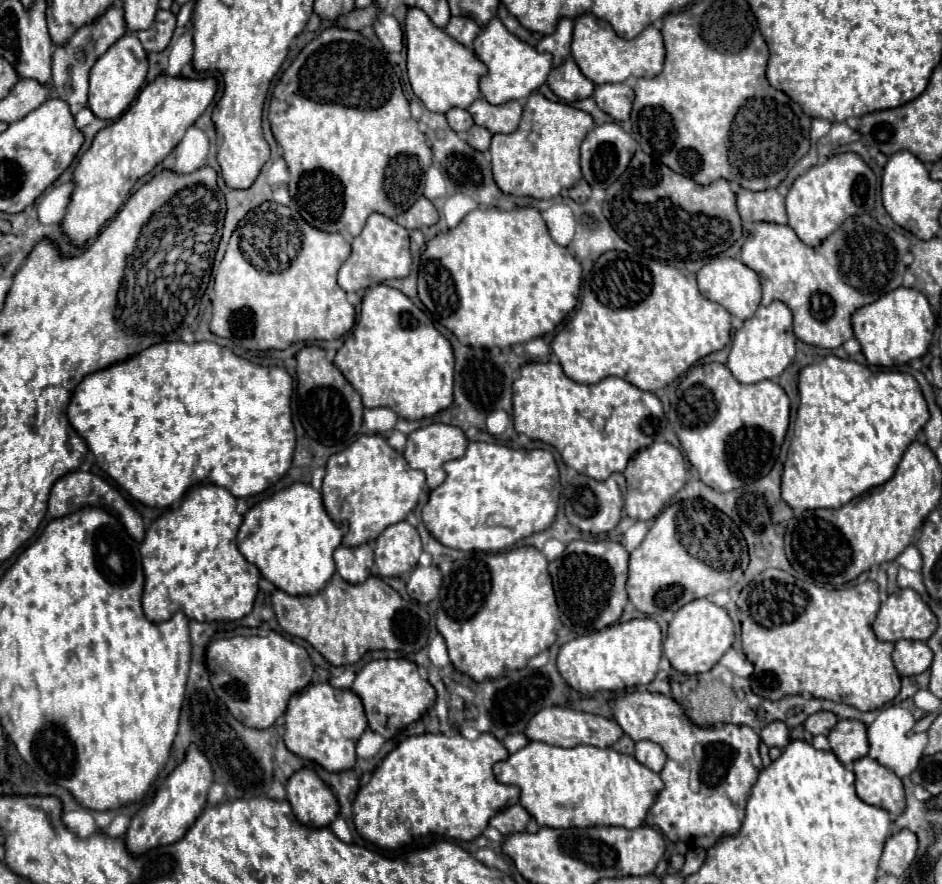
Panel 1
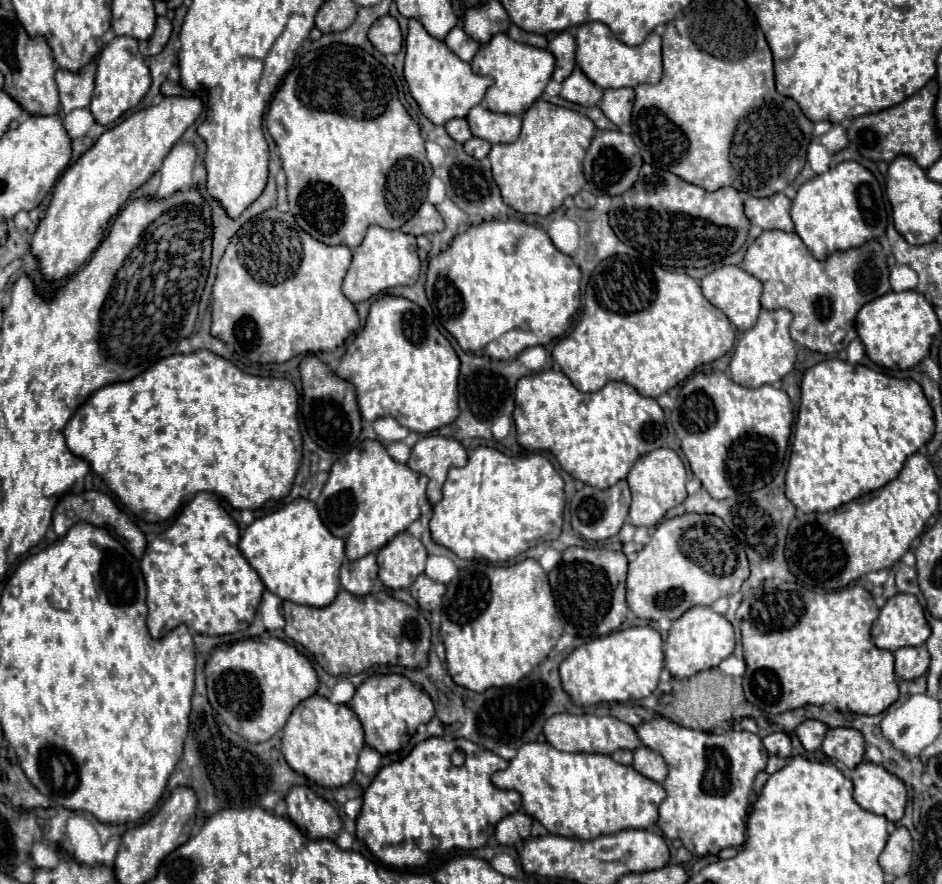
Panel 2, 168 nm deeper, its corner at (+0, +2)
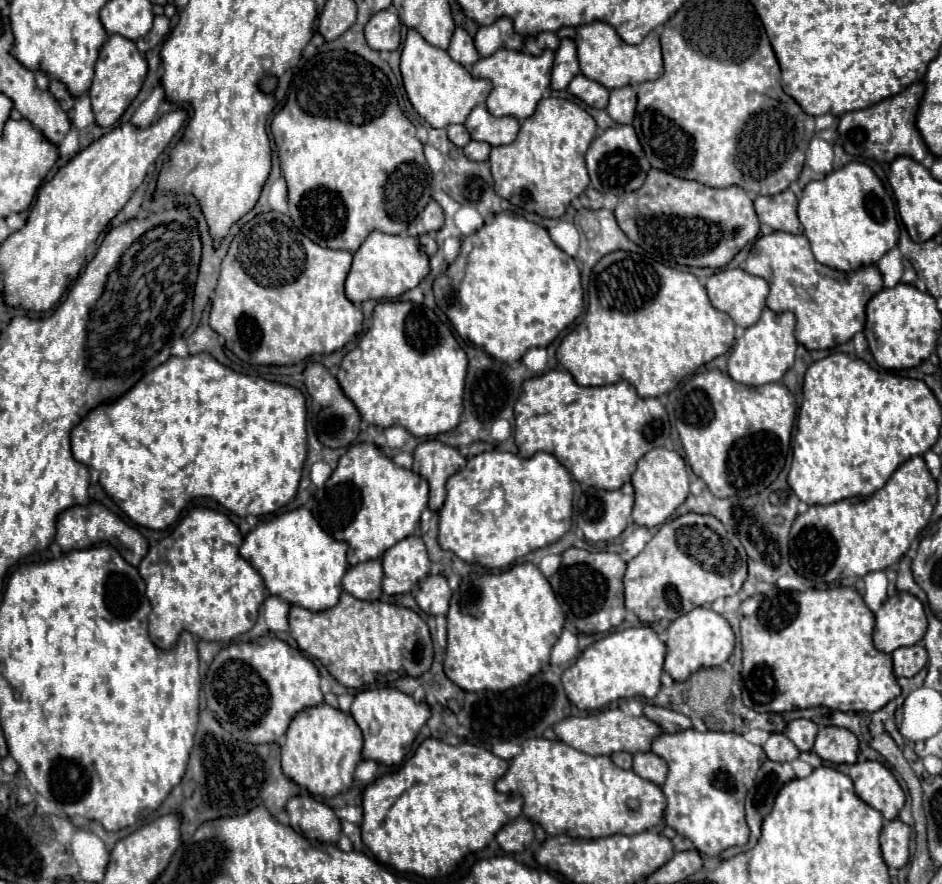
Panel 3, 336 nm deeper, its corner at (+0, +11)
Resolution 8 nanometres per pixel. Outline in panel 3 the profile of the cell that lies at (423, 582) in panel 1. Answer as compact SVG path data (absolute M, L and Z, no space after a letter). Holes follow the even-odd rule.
M428 576L422 582L418 582L412 590L418 606L432 616L446 614L448 612L448 600L452 596L452 590L444 576Z

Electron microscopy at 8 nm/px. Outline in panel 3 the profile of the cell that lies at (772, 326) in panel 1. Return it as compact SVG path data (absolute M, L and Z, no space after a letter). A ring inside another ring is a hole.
M764 310L760 320L744 330L744 336L736 340L732 354L728 358L728 374L746 386L762 386L768 382L780 382L784 372L794 364L796 354L796 338L794 338L794 314L782 312L776 314L772 310Z

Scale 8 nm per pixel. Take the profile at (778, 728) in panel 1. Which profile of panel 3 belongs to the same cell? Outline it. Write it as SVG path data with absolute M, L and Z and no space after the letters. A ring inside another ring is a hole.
M770 734L766 744L762 746L768 760L772 762L792 762L798 758L798 748L784 734Z

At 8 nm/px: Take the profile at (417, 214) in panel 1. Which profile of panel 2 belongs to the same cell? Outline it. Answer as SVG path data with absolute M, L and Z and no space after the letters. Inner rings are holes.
M424 201L424 205L420 205L420 209L416 211L416 215L412 219L408 219L402 227L404 233L410 235L428 235L428 233L436 233L444 229L444 221L440 217L440 213L436 211L436 207L428 201Z

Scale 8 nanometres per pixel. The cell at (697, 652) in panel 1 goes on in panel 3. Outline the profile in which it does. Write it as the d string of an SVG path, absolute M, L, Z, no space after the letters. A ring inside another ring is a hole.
M702 606L670 622L666 648L668 648L668 654L666 654L664 670L672 676L674 682L686 682L696 670L716 668L730 658L734 650L734 632L726 618L716 614L712 608Z

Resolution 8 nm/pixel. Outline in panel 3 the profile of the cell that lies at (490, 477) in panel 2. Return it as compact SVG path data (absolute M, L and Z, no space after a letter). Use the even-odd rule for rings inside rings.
M494 448L468 458L464 470L454 474L446 484L448 496L440 514L438 542L444 550L454 552L468 564L480 564L484 568L510 568L532 550L558 542L572 528L572 478L568 470L548 452L538 452L532 458Z

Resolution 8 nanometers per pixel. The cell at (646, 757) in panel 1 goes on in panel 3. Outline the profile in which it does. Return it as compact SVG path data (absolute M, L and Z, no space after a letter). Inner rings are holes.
M652 752L636 754L636 756L634 756L634 768L632 768L632 770L634 770L640 778L650 780L650 782L654 782L654 784L658 784L658 786L664 784L666 774L668 774L666 762L664 762L660 756L652 754Z

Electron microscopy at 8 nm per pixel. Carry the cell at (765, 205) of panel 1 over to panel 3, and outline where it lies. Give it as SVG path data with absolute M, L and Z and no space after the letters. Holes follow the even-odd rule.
M784 190L774 196L756 196L754 208L762 224L768 224L772 230L802 234L802 224L796 214L798 200L792 190Z

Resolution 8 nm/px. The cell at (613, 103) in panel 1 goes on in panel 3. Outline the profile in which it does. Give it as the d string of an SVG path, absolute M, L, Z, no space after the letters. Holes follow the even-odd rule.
M626 86L626 88L612 90L606 112L618 124L632 124L634 114L636 114L636 92L634 92L634 88Z

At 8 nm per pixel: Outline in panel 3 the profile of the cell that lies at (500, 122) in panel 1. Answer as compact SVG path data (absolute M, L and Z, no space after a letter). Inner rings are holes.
M476 106L464 126L472 140L488 142L490 146L510 144L520 130L520 122L516 118L512 116L496 118L484 106Z

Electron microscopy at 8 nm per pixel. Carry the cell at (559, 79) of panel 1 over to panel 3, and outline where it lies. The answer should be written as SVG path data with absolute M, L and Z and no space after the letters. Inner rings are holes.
M578 74L578 76L570 82L568 92L570 92L572 96L580 98L586 106L598 108L598 110L604 110L604 108L606 108L608 96L610 96L610 92L608 92L602 84L594 82L594 80L588 80L588 78L582 76L582 74Z

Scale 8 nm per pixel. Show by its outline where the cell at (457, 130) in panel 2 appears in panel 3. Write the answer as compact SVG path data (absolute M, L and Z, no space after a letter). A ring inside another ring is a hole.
M454 124L454 126L448 126L446 128L448 132L448 138L452 144L456 144L458 148L464 148L468 142L470 142L470 134L466 132L466 128L462 124Z

